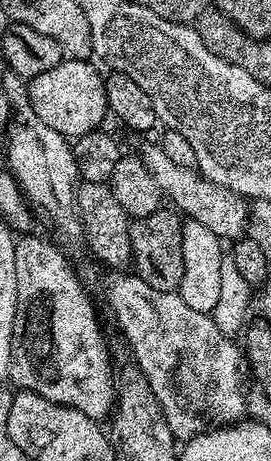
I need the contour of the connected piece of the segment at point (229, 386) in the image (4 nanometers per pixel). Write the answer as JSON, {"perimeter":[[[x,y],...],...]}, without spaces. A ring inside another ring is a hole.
{"perimeter":[[[117,275],[113,282],[109,285],[109,305],[113,308],[113,313],[117,316],[117,325],[121,328],[123,336],[129,340],[129,349],[133,352],[136,368],[141,370],[143,376],[149,380],[151,391],[155,395],[155,399],[159,403],[159,407],[163,411],[163,415],[167,419],[167,423],[171,427],[174,438],[178,442],[184,443],[190,441],[192,437],[198,437],[200,433],[205,432],[206,429],[216,426],[218,423],[236,423],[246,416],[247,413],[247,393],[245,397],[245,377],[247,381],[247,373],[243,368],[243,349],[240,344],[237,345],[230,334],[219,331],[216,321],[207,313],[200,313],[194,308],[187,307],[183,303],[183,299],[177,291],[168,293],[167,291],[159,291],[155,287],[151,287],[142,277],[130,275],[130,277],[121,277],[125,275]]]}

